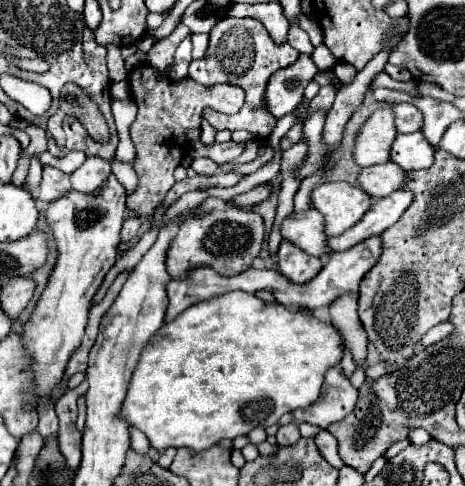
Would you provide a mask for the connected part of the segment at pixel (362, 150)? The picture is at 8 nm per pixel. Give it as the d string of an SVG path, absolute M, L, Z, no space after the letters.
M387 106L375 110L359 128L359 134L355 138L355 162L361 168L389 162L389 152L395 136L397 130L393 126L391 108Z

